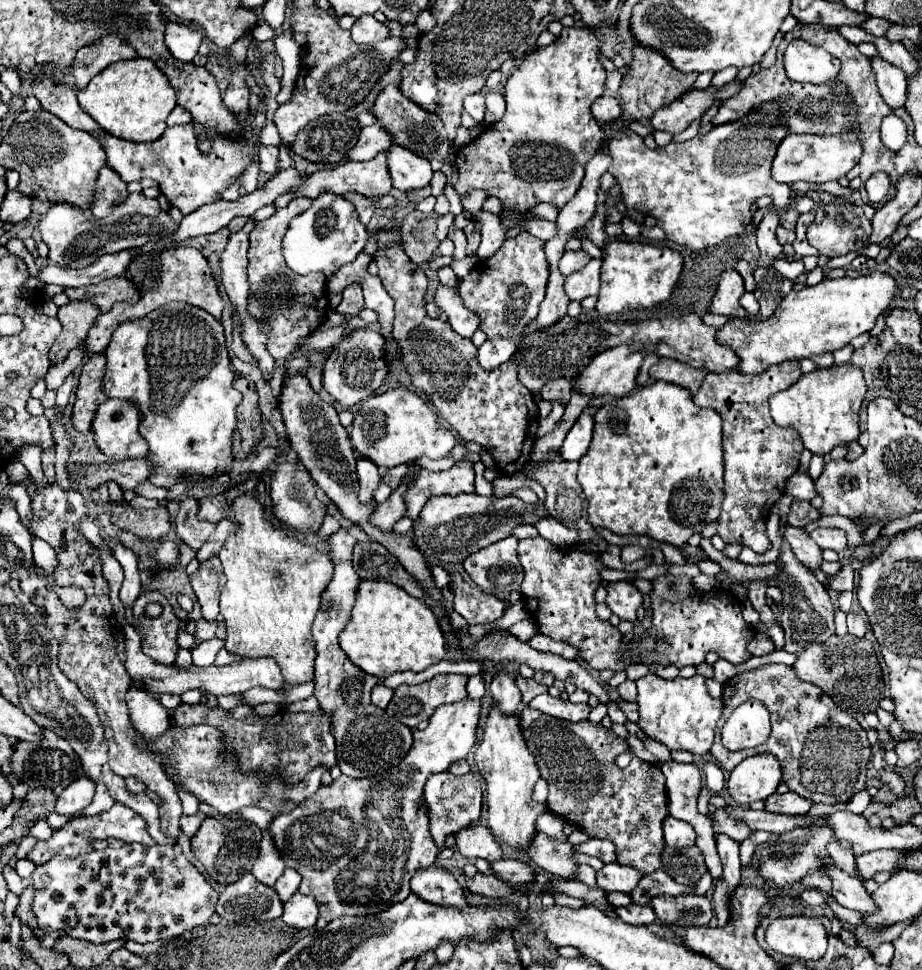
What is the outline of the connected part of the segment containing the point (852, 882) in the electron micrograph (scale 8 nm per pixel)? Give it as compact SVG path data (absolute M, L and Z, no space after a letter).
M826 860L826 868L828 868L828 876L834 882L832 896L838 904L842 904L844 908L850 908L850 910L858 910L858 912L878 910L872 894L866 892L866 888L862 886L860 880L852 878L846 872L842 872L840 868L836 868L832 860Z

